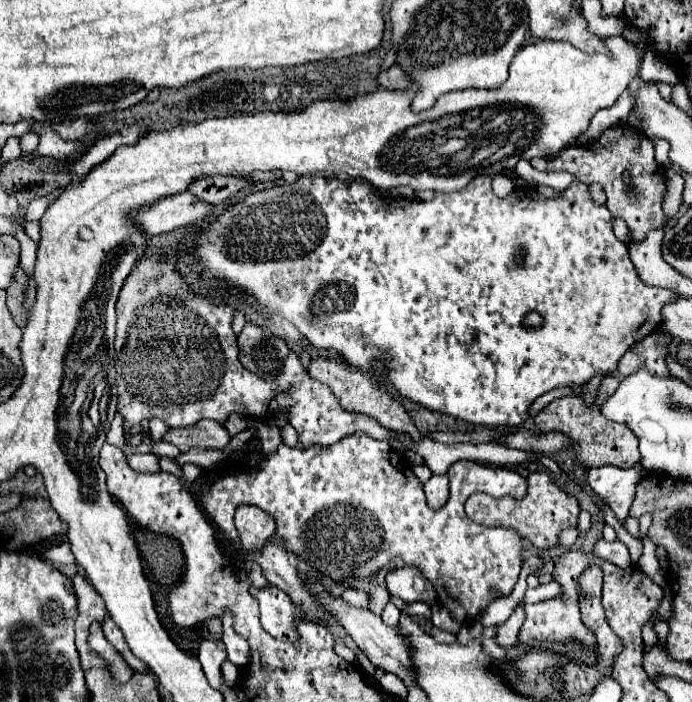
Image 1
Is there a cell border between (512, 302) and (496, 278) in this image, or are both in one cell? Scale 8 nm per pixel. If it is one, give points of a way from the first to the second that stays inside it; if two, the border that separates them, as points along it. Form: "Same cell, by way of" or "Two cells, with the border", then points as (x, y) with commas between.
Same cell, by way of (500, 291)

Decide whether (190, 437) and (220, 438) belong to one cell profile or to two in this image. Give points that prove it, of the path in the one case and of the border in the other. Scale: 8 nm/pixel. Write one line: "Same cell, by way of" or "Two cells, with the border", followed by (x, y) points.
Same cell, by way of (220, 440)

